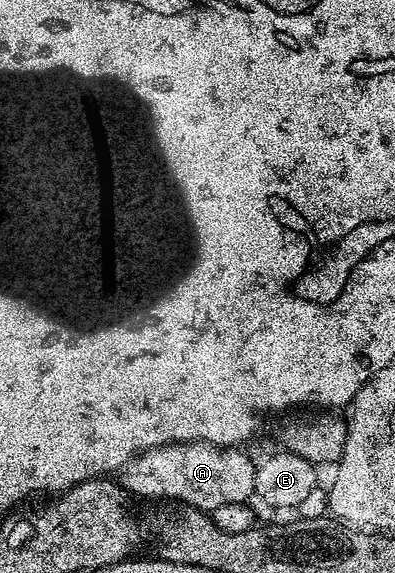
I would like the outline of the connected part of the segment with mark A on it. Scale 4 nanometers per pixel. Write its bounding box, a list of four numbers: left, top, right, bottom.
[120,442,256,512]

